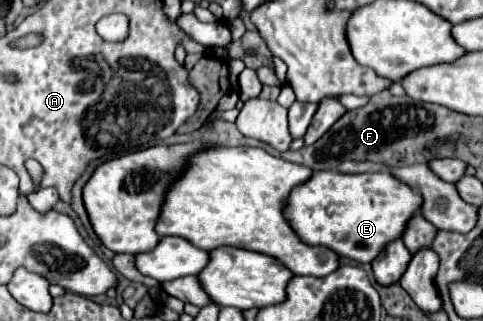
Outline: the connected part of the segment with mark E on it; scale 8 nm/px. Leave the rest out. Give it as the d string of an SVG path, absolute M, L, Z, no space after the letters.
M318 171L290 191L284 215L304 243L330 247L334 253L358 263L372 263L384 245L402 237L406 221L420 211L420 205L422 197L390 173L346 175Z

